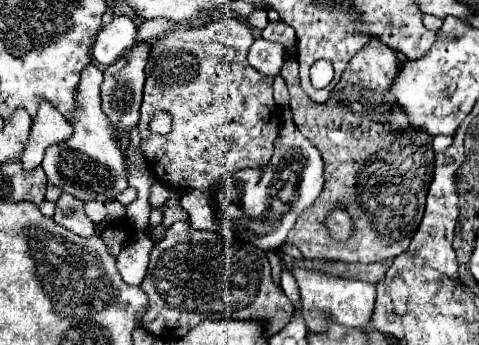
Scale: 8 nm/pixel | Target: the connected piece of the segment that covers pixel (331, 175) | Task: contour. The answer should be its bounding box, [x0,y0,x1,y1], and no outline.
[280,36,434,264]

